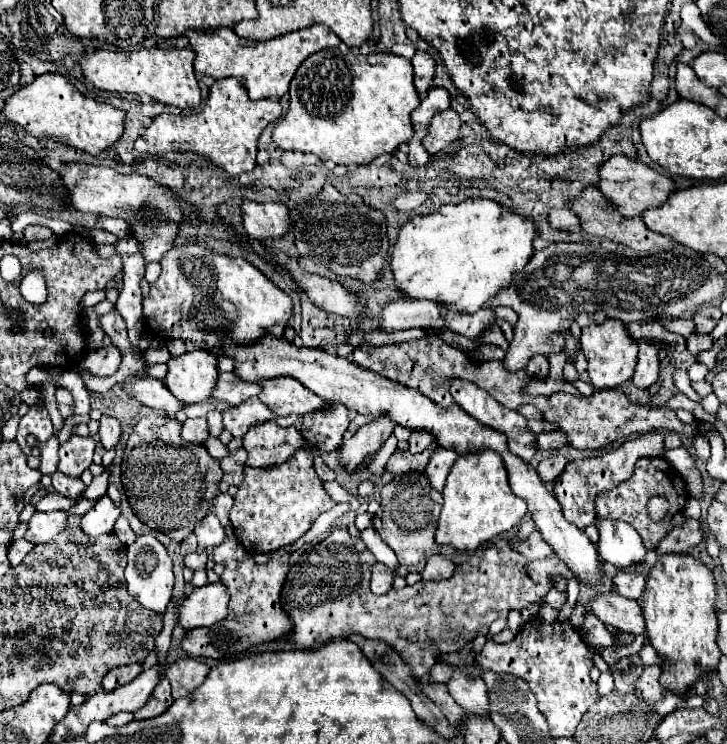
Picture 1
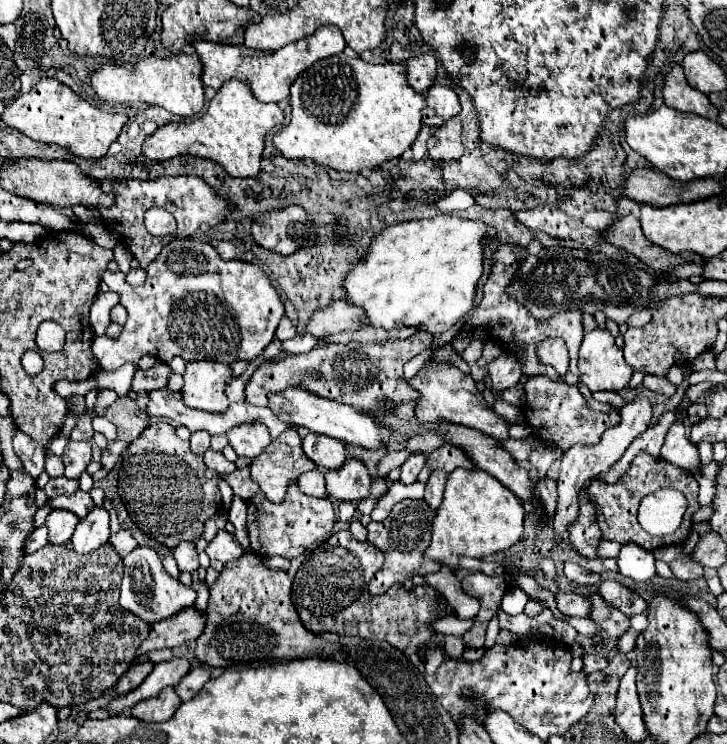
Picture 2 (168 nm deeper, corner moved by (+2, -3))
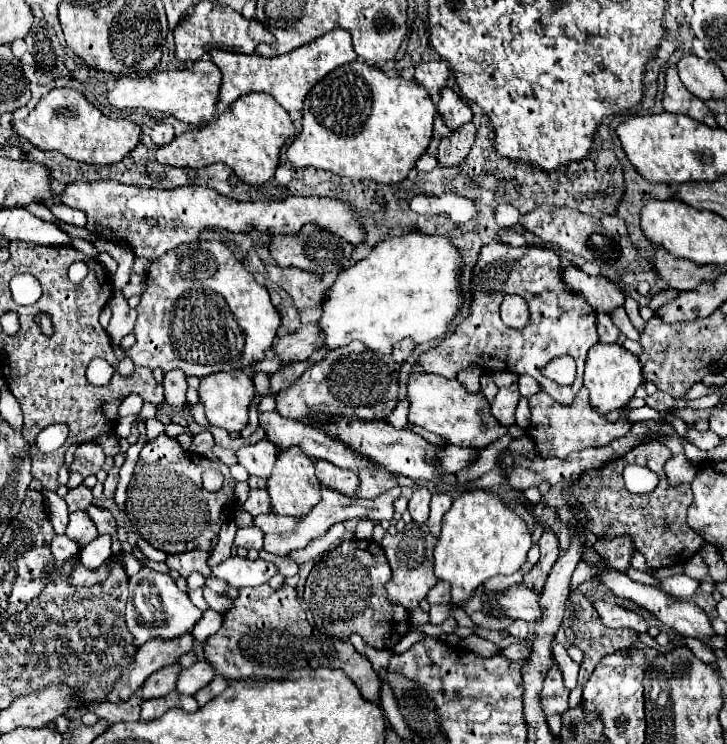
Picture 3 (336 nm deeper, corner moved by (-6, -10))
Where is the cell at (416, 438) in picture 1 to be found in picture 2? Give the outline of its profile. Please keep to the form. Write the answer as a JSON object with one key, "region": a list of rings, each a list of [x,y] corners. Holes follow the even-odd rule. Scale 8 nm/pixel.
{"region":[[[415,453],[401,465],[401,483],[415,483],[419,471],[425,465],[425,455]]]}

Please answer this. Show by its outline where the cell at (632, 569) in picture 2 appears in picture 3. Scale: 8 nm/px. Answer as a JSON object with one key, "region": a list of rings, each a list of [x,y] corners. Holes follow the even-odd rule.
{"region":[[[685,574],[671,576],[671,578],[661,580],[661,590],[665,590],[667,594],[671,594],[671,596],[675,596],[675,598],[681,598],[681,600],[691,598],[691,596],[695,594],[697,586],[699,586],[699,582],[691,580],[691,578],[685,576]]]}

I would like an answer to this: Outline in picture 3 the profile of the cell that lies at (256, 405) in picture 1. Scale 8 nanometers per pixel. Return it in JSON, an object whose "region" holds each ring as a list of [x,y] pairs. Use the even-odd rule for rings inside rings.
{"region":[[[261,440],[257,444],[249,444],[237,450],[239,464],[253,476],[269,478],[275,460],[277,460],[277,448],[269,440]]]}

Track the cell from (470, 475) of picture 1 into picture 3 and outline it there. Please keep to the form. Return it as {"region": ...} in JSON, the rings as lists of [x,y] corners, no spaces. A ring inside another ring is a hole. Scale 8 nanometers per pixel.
{"region":[[[471,490],[461,494],[443,516],[441,534],[435,546],[435,576],[451,584],[451,602],[463,606],[485,580],[497,574],[513,574],[527,562],[531,534],[525,522],[511,512],[497,496]]]}

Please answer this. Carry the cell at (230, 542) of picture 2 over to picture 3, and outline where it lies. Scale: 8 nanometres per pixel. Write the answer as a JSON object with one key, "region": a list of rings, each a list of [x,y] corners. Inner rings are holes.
{"region":[[[231,556],[223,564],[213,568],[213,574],[217,578],[227,580],[233,588],[245,588],[245,586],[259,586],[271,580],[279,570],[273,562],[265,562],[261,558],[249,560],[249,558],[239,558]]]}

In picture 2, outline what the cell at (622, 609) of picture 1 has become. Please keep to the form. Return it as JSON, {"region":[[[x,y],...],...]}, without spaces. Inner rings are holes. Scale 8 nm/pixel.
{"region":[[[557,593],[557,607],[567,617],[587,617],[587,611],[591,611],[591,599],[585,595],[575,593]]]}

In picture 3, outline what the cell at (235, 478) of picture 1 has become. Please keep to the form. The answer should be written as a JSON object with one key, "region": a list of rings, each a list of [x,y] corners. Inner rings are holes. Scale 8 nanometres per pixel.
{"region":[[[251,490],[247,502],[243,504],[245,512],[249,512],[253,518],[257,518],[259,514],[269,514],[271,512],[271,502],[269,502],[269,494],[267,490]]]}

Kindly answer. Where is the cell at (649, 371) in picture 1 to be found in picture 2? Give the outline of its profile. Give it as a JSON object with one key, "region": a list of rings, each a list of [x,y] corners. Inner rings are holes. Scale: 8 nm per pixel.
{"region":[[[635,395],[633,401],[629,401],[627,405],[623,405],[619,409],[621,413],[621,421],[619,425],[607,429],[603,435],[601,435],[601,441],[597,445],[575,445],[571,447],[567,453],[563,453],[563,459],[561,459],[561,475],[557,479],[557,489],[559,489],[559,503],[557,503],[557,511],[555,511],[555,517],[553,517],[553,527],[555,527],[555,541],[559,543],[563,539],[563,533],[567,531],[567,525],[571,521],[575,521],[577,517],[577,511],[579,511],[579,505],[577,505],[577,495],[579,495],[579,489],[593,477],[597,477],[599,473],[607,471],[621,455],[623,451],[629,447],[629,443],[641,435],[649,423],[651,423],[651,403],[645,395]]]}

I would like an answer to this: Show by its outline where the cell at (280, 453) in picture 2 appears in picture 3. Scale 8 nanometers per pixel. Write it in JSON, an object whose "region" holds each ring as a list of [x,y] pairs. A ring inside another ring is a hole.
{"region":[[[299,446],[281,450],[273,468],[273,474],[267,480],[267,492],[271,496],[271,506],[273,512],[279,516],[293,516],[293,518],[303,518],[321,498],[321,484],[315,478],[315,468],[309,456],[299,450]]]}

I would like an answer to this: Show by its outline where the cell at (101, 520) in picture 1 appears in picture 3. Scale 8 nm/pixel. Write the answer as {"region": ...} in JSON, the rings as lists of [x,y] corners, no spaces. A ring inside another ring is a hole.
{"region":[[[103,534],[97,536],[91,544],[87,544],[81,554],[79,554],[79,562],[87,568],[87,570],[97,570],[105,560],[109,560],[113,556],[111,552],[111,536]]]}

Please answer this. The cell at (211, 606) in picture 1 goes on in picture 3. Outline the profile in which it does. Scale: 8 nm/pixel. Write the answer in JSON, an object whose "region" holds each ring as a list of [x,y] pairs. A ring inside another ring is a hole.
{"region":[[[185,634],[175,640],[151,640],[145,642],[137,654],[131,666],[121,674],[119,682],[115,682],[111,694],[107,694],[107,702],[125,702],[129,700],[143,682],[163,666],[175,664],[183,654],[187,654],[193,648],[193,636]]]}

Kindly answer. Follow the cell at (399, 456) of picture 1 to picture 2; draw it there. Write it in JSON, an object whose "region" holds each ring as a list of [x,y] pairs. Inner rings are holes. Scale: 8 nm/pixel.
{"region":[[[443,445],[439,449],[435,449],[429,457],[427,457],[427,463],[425,467],[421,469],[419,473],[419,479],[421,483],[427,483],[429,475],[437,469],[443,469],[445,473],[451,473],[453,469],[457,467],[467,467],[467,469],[475,469],[475,465],[467,459],[467,455],[459,449],[459,447],[451,447],[451,445]]]}

